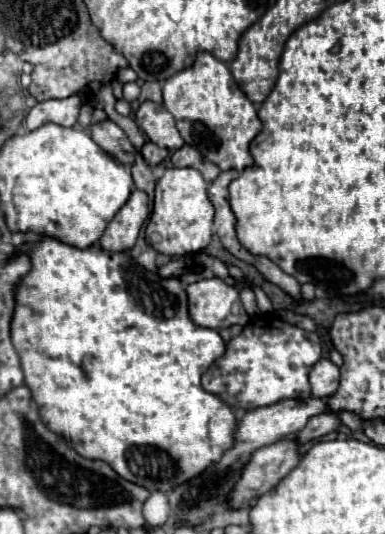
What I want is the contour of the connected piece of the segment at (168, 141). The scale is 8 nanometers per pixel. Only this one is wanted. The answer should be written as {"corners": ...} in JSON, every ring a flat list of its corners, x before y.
{"corners":[[149,100,143,102,141,108,135,112,135,122,159,148,175,152,185,144,179,130,175,128,175,118,161,104]]}

